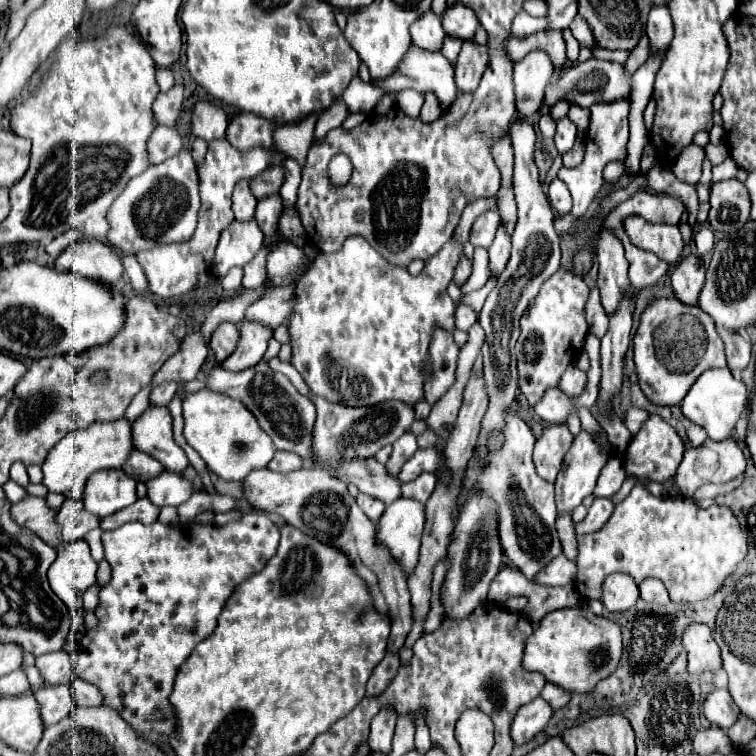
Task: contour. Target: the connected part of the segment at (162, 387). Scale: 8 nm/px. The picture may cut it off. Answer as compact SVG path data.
M164 381L160 385L154 387L152 395L150 395L150 405L160 405L160 407L166 407L172 397L176 393L176 383L174 381Z

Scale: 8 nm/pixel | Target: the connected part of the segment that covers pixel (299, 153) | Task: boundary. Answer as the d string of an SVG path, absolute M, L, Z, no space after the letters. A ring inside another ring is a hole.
M312 115L304 119L304 123L298 123L298 125L276 125L272 133L274 149L296 159L302 168L306 163L308 147L312 143L312 131L314 131L316 117L318 115Z

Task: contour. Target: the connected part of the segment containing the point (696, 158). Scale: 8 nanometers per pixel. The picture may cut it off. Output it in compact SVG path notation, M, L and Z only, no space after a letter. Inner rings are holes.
M698 145L688 147L688 151L682 151L680 159L676 161L674 175L680 181L684 181L684 183L696 185L700 175L702 175L702 163L704 163L704 159L706 159L704 147L698 147Z

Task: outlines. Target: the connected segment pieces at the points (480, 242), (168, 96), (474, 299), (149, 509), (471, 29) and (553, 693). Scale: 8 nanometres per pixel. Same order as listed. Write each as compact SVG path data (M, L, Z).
M486 211L486 213L482 213L480 217L476 217L468 241L474 247L488 249L492 245L492 241L494 241L494 233L496 233L498 225L500 225L500 213L498 211Z
M174 85L166 93L158 93L154 99L154 115L160 125L176 125L184 101L184 85Z
M490 275L490 279L488 279L488 283L482 287L482 289L478 289L478 291L474 291L474 293L468 293L466 297L464 297L464 303L466 305L472 305L476 311L480 311L480 307L484 305L484 301L486 301L486 297L488 297L488 293L494 289L494 275Z
M142 497L132 507L124 507L124 511L118 511L116 515L108 515L108 519L102 519L100 527L104 531L110 531L128 521L140 521L148 525L148 523L154 523L158 515L160 515L160 507L156 507L148 497Z
M464 3L450 5L442 15L442 27L448 37L454 39L472 39L478 27L478 19L470 7Z
M546 683L540 695L542 695L542 699L546 699L554 709L560 709L560 707L568 705L568 701L570 701L570 693L568 693L566 689L554 685L554 683Z

